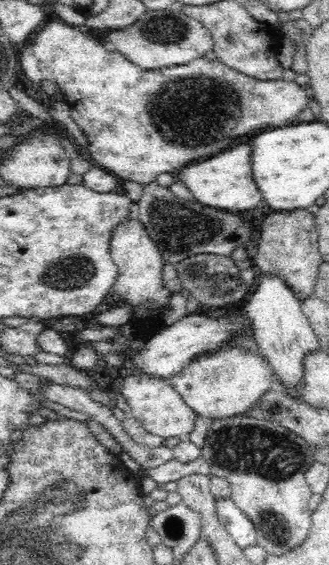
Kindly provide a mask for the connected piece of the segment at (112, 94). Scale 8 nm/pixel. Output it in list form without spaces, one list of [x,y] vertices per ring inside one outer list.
[[[51,18],[18,51],[23,74],[31,82],[40,84],[49,80],[62,92],[70,108],[71,120],[87,136],[87,154],[95,160],[96,166],[142,185],[156,182],[157,174],[176,173],[184,166],[219,154],[256,132],[293,124],[291,120],[308,104],[310,86],[285,82],[282,78],[262,81],[207,57],[162,70],[141,70],[120,52],[107,51],[101,41],[57,18]]]

